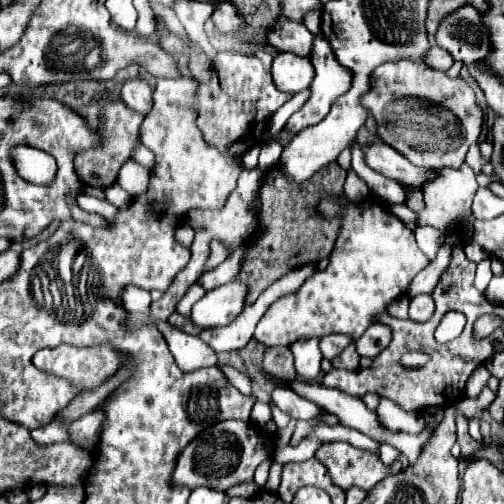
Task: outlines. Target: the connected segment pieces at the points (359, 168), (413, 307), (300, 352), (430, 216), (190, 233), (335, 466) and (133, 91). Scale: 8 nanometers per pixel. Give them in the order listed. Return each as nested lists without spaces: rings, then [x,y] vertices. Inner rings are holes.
[[[352,146],[352,170],[368,184],[370,194],[374,198],[378,198],[380,202],[386,202],[386,204],[402,204],[404,202],[404,198],[406,198],[404,188],[396,180],[390,180],[378,172],[374,172],[372,168],[368,168],[364,164],[362,150],[358,146]]]
[[[420,294],[410,300],[410,320],[426,322],[434,312],[434,300],[430,294]]]
[[[302,338],[290,346],[294,354],[294,364],[298,376],[304,380],[314,380],[320,374],[320,362],[322,362],[322,352],[318,348],[318,338]]]
[[[462,164],[460,170],[450,170],[450,168],[444,168],[440,178],[426,184],[422,188],[422,194],[424,194],[424,210],[422,212],[416,212],[418,216],[418,226],[434,226],[442,232],[448,232],[452,230],[464,216],[472,214],[470,206],[472,206],[472,198],[476,194],[476,176],[472,172],[472,168],[468,164]]]
[[[188,224],[180,226],[180,228],[176,230],[176,240],[182,242],[182,246],[190,246],[192,240],[194,240],[194,230],[192,230]]]
[[[348,442],[324,444],[322,448],[318,448],[316,458],[328,468],[332,482],[342,490],[348,490],[352,486],[372,490],[384,476],[400,468],[400,464],[388,468],[378,456],[354,448]]]
[[[136,76],[136,78],[128,78],[122,84],[122,92],[120,98],[138,114],[146,116],[152,110],[152,88],[148,84],[148,80]]]

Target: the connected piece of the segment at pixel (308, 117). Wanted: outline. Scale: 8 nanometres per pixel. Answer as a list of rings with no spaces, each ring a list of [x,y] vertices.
[[[318,34],[314,38],[314,48],[310,50],[310,60],[312,60],[312,64],[316,68],[316,76],[314,76],[314,82],[310,86],[312,98],[296,114],[290,116],[288,124],[284,126],[284,130],[290,132],[290,134],[296,134],[296,132],[300,132],[300,130],[304,130],[308,126],[318,124],[326,116],[326,112],[330,110],[330,104],[336,100],[336,96],[346,94],[350,90],[350,86],[352,86],[352,72],[338,64],[338,60],[334,56],[334,50],[330,48],[330,42],[326,42],[326,38],[322,34]]]

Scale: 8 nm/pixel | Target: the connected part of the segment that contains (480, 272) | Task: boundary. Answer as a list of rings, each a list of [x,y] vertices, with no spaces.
[[[482,260],[482,262],[478,264],[478,270],[476,270],[476,288],[478,288],[480,292],[486,290],[488,276],[492,276],[492,272],[490,272],[490,260]]]

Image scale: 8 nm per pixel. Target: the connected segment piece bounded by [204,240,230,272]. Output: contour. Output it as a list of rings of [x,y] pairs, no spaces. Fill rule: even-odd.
[[[212,240],[210,242],[210,256],[208,256],[208,262],[206,262],[204,272],[214,270],[220,262],[224,262],[228,258],[228,254],[230,254],[230,250],[228,250],[226,244],[222,244],[220,240]]]

